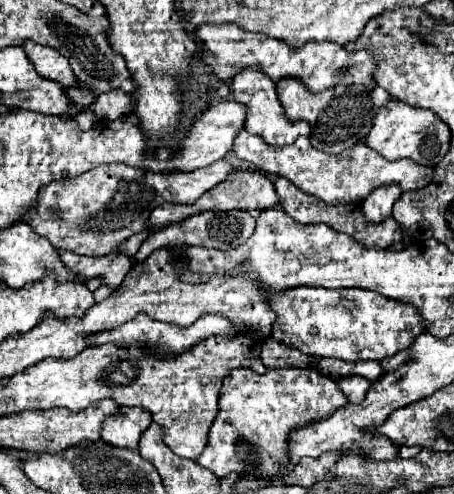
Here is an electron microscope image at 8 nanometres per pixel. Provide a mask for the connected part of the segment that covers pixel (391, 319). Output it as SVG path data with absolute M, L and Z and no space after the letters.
M296 287L272 295L270 305L276 311L272 337L288 347L296 347L306 355L334 357L342 361L382 361L408 349L414 339L424 333L424 323L412 305L382 297L366 289L322 289Z

